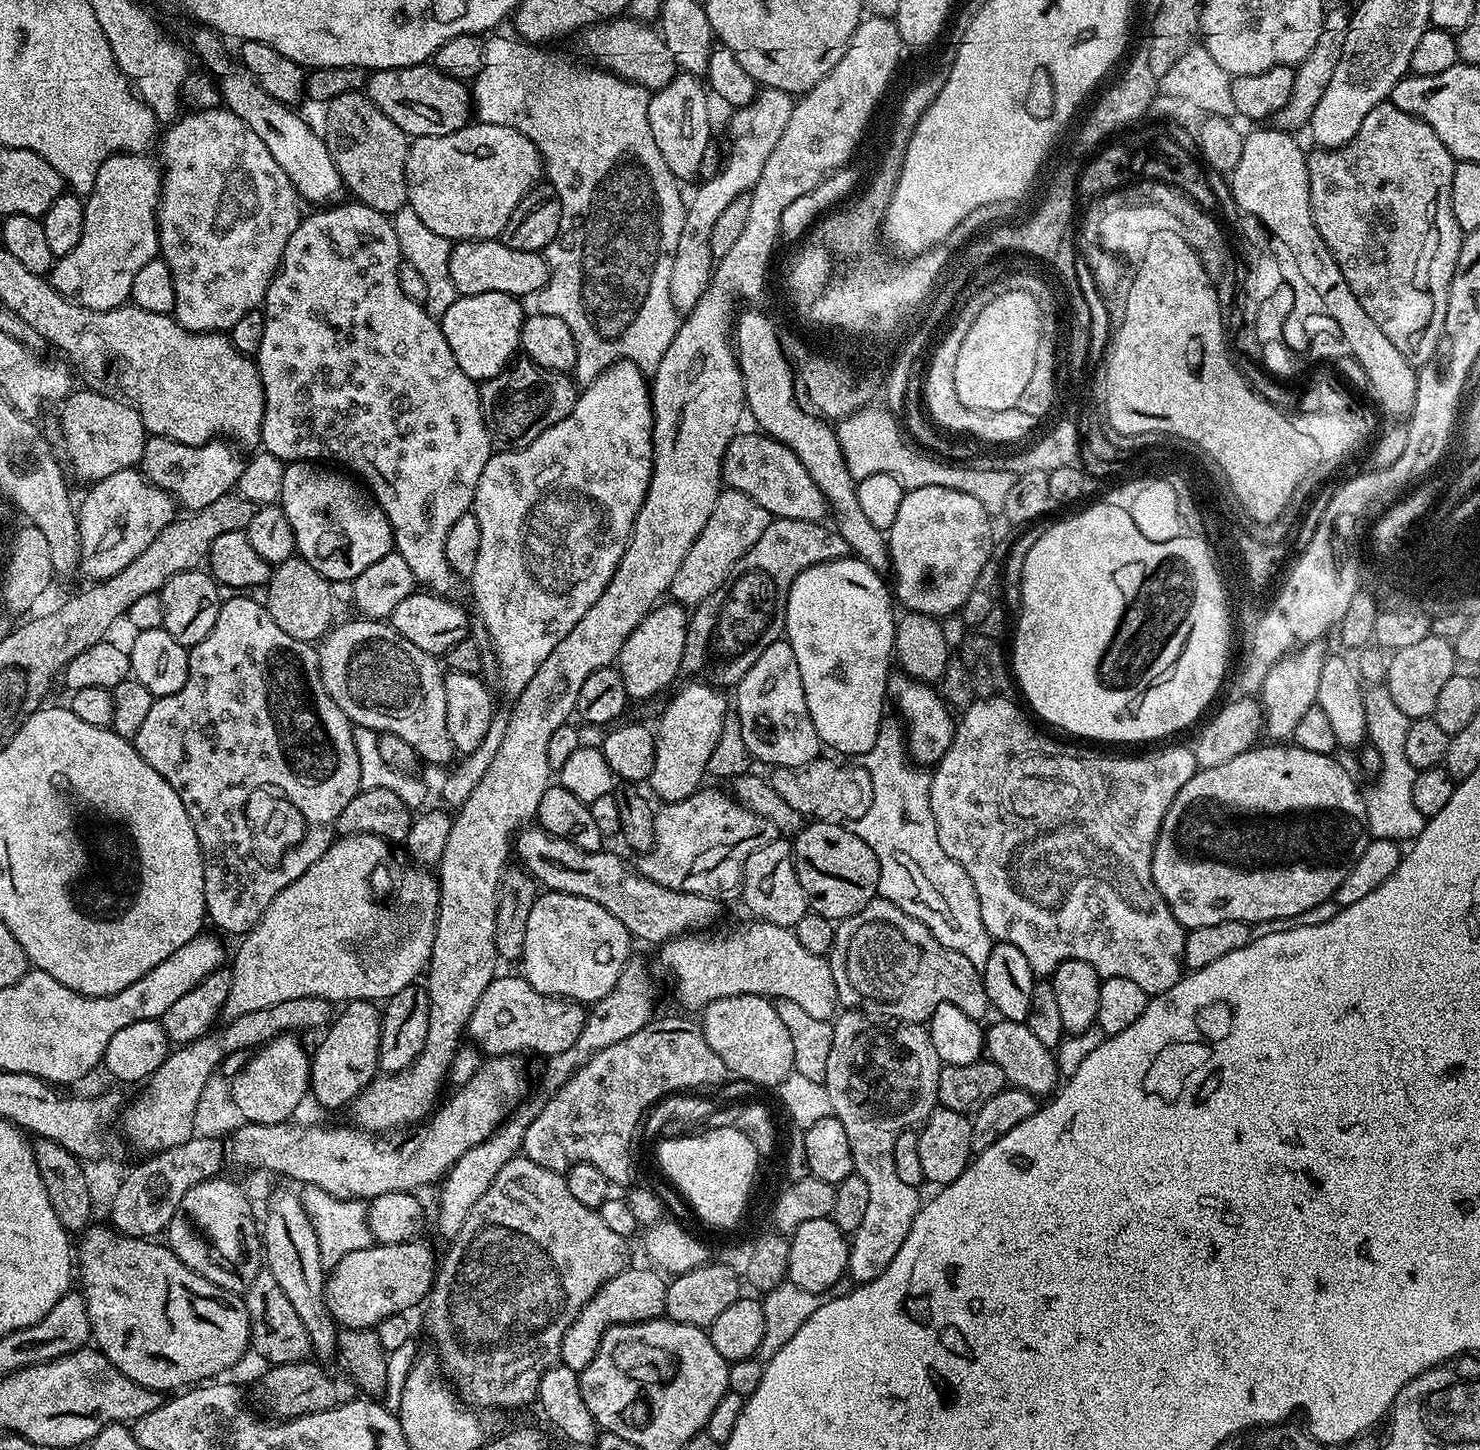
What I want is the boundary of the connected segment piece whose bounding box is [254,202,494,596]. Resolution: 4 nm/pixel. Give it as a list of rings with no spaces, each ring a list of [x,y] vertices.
[[[359,202],[351,203],[324,206],[313,211],[316,212],[313,216],[305,215],[301,219],[294,234],[290,234],[290,242],[286,242],[286,250],[280,260],[280,269],[277,270],[276,276],[270,282],[264,295],[262,346],[254,357],[264,391],[260,444],[263,451],[269,452],[274,458],[283,462],[294,460],[328,462],[328,459],[332,459],[345,464],[345,466],[340,465],[345,469],[353,468],[357,472],[355,475],[366,485],[367,491],[374,497],[380,509],[388,515],[395,551],[400,552],[402,558],[406,558],[406,566],[410,566],[416,581],[437,596],[448,596],[455,590],[458,577],[452,571],[450,562],[446,562],[444,549],[446,534],[450,534],[450,526],[454,526],[458,518],[469,515],[478,486],[478,478],[482,478],[482,470],[486,470],[486,462],[494,451],[492,440],[488,437],[482,418],[480,389],[477,381],[462,374],[462,366],[454,362],[454,354],[442,334],[437,317],[428,313],[423,304],[408,298],[402,290],[398,280],[402,263],[400,243],[398,234],[394,234],[391,219],[385,213],[374,210],[370,206]]]

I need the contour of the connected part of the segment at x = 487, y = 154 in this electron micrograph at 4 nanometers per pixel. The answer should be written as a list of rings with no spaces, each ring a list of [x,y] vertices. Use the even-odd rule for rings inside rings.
[[[469,122],[464,127],[459,128],[457,132],[442,134],[441,136],[418,136],[409,143],[408,157],[406,158],[407,207],[412,208],[414,214],[418,214],[418,218],[422,218],[422,222],[426,222],[426,226],[430,226],[430,230],[434,230],[434,234],[442,234],[442,238],[446,238],[447,240],[453,242],[459,242],[461,240],[495,240],[499,237],[501,230],[506,226],[506,222],[510,222],[510,214],[514,214],[518,202],[522,202],[524,195],[531,188],[536,187],[541,176],[542,161],[540,159],[540,152],[530,142],[530,138],[526,138],[526,134],[518,134],[518,130],[514,130],[510,126]]]

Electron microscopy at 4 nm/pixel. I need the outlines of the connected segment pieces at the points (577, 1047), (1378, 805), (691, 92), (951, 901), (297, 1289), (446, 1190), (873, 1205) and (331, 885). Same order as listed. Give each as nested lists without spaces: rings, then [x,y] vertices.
[[[636,958],[629,959],[628,965],[620,972],[618,982],[614,982],[614,990],[606,994],[595,1004],[587,1009],[584,1029],[582,1034],[566,1050],[557,1056],[547,1057],[544,1068],[544,1084],[548,1090],[555,1090],[563,1086],[573,1072],[585,1064],[598,1050],[604,1050],[606,1046],[614,1046],[622,1038],[630,1038],[630,1034],[638,1034],[641,1030],[653,1023],[652,1011],[656,1008],[656,992],[652,989],[652,976],[642,961]]]
[[[1371,687],[1364,698],[1366,706],[1367,739],[1379,754],[1380,767],[1375,775],[1372,793],[1367,793],[1367,822],[1369,835],[1375,840],[1411,842],[1422,832],[1427,819],[1419,813],[1414,804],[1414,781],[1417,768],[1406,760],[1406,735],[1411,724],[1408,716],[1402,714],[1387,687]]]
[[[680,72],[669,84],[651,93],[648,101],[650,130],[662,158],[666,158],[666,166],[670,166],[677,181],[685,182],[684,180],[697,175],[702,156],[713,139],[708,100],[710,101],[710,96],[701,77],[691,76],[688,72]]]
[[[885,718],[880,721],[878,738],[874,738],[874,746],[862,757],[862,767],[868,771],[872,779],[872,801],[870,810],[862,814],[862,818],[851,821],[850,827],[878,858],[880,877],[878,878],[879,899],[889,900],[894,906],[910,914],[918,922],[922,922],[934,934],[942,946],[962,954],[962,958],[970,958],[975,968],[983,969],[986,958],[990,958],[990,950],[994,943],[992,936],[982,922],[982,910],[978,902],[978,894],[974,890],[974,882],[970,882],[970,874],[946,850],[942,850],[942,842],[938,842],[938,830],[934,822],[934,814],[930,806],[931,775],[923,767],[917,766],[906,755],[906,732],[899,719]]]
[[[280,1188],[268,1196],[268,1213],[262,1216],[262,1256],[266,1261],[266,1271],[274,1274],[274,1282],[282,1286],[282,1294],[290,1298],[290,1306],[302,1318],[302,1326],[306,1326],[306,1334],[312,1343],[315,1359],[320,1362],[328,1362],[336,1356],[336,1333],[338,1325],[333,1320],[330,1310],[324,1302],[324,1286],[326,1283],[326,1266],[318,1254],[318,1236],[314,1234],[314,1228],[310,1226],[310,1220],[304,1213],[304,1207],[299,1195],[288,1188]]]
[[[521,1103],[520,1107],[497,1128],[496,1132],[490,1134],[490,1138],[466,1150],[466,1154],[462,1154],[462,1158],[458,1158],[454,1166],[439,1181],[440,1205],[436,1208],[436,1228],[445,1236],[445,1241],[455,1240],[458,1230],[462,1230],[462,1222],[466,1222],[466,1214],[474,1210],[478,1198],[482,1198],[482,1194],[486,1194],[494,1178],[498,1178],[498,1170],[502,1170],[502,1166],[506,1166],[506,1162],[510,1162],[515,1156],[521,1155],[526,1126],[534,1122],[538,1111],[537,1105],[528,1103]]]
[[[844,1010],[835,1017],[832,1029],[834,1030],[834,1043],[830,1045],[830,1059],[826,1062],[826,1078],[823,1085],[826,1094],[830,1094],[832,1115],[838,1118],[838,1122],[842,1122],[842,1127],[846,1130],[846,1138],[850,1138],[850,1154],[854,1158],[855,1175],[863,1178],[866,1186],[870,1189],[870,1203],[866,1209],[866,1215],[862,1218],[862,1226],[858,1226],[858,1230],[851,1237],[848,1246],[847,1275],[856,1284],[865,1284],[874,1278],[878,1278],[878,1274],[882,1274],[882,1270],[886,1270],[886,1266],[890,1266],[890,1262],[894,1262],[894,1254],[898,1254],[902,1242],[906,1242],[906,1234],[910,1234],[910,1226],[914,1226],[914,1218],[920,1213],[921,1189],[906,1186],[906,1182],[902,1182],[902,1178],[898,1178],[898,1170],[894,1170],[894,1142],[898,1142],[898,1134],[923,1125],[928,1115],[938,1107],[938,1074],[942,1065],[938,1058],[938,1050],[934,1050],[934,1042],[924,1024],[908,1024],[905,1020],[889,1020],[863,1010]]]
[[[340,836],[332,845],[286,890],[282,890],[266,906],[260,921],[245,932],[236,948],[236,957],[230,960],[232,981],[230,994],[224,1003],[223,1015],[231,1018],[252,1010],[266,1010],[266,1006],[278,1002],[290,1002],[290,998],[317,996],[329,1002],[350,1000],[371,1000],[386,1002],[398,990],[417,983],[425,975],[428,959],[432,957],[432,947],[436,937],[436,923],[440,909],[440,881],[431,871],[404,872],[400,885],[389,904],[372,904],[369,916],[364,916],[360,924],[352,924],[352,892],[360,896],[364,888],[372,884],[364,873],[364,856],[377,856],[384,860],[388,856],[389,841],[380,836]]]

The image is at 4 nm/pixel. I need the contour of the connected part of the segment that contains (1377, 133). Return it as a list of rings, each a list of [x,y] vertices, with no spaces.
[[[1385,102],[1374,106],[1366,118],[1362,118],[1362,126],[1354,138],[1350,138],[1348,144],[1343,144],[1341,148],[1329,148],[1327,150],[1312,150],[1307,153],[1308,177],[1310,178],[1310,206],[1312,207],[1312,217],[1314,226],[1318,226],[1318,234],[1322,234],[1322,242],[1334,254],[1334,262],[1342,269],[1342,274],[1346,274],[1346,282],[1350,282],[1350,290],[1354,290],[1354,298],[1362,302],[1362,310],[1374,318],[1374,323],[1386,333],[1386,338],[1402,350],[1402,354],[1414,366],[1419,366],[1428,361],[1434,354],[1438,346],[1438,338],[1444,335],[1444,323],[1446,322],[1446,298],[1450,294],[1450,282],[1454,278],[1454,266],[1458,262],[1460,247],[1464,241],[1463,235],[1454,222],[1454,210],[1450,206],[1450,190],[1454,182],[1454,170],[1457,161],[1452,159],[1450,150],[1442,146],[1442,138],[1430,130],[1430,126],[1425,120],[1419,120],[1416,116],[1406,114],[1406,110],[1400,110],[1391,102]]]

